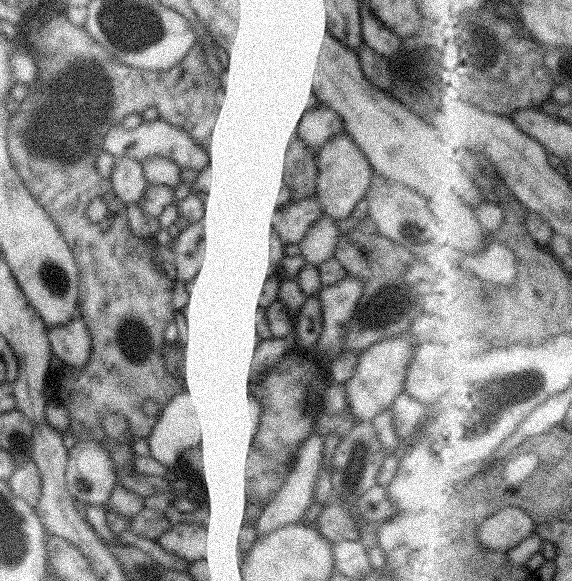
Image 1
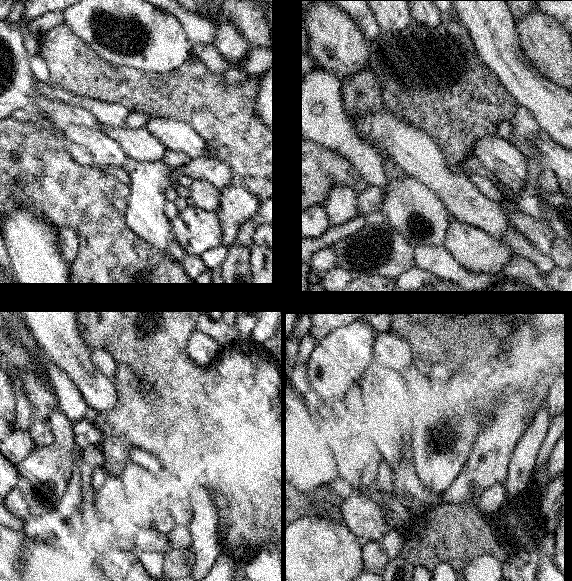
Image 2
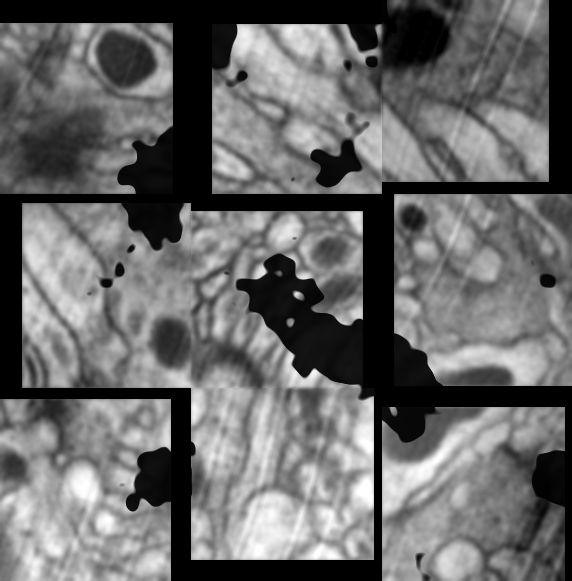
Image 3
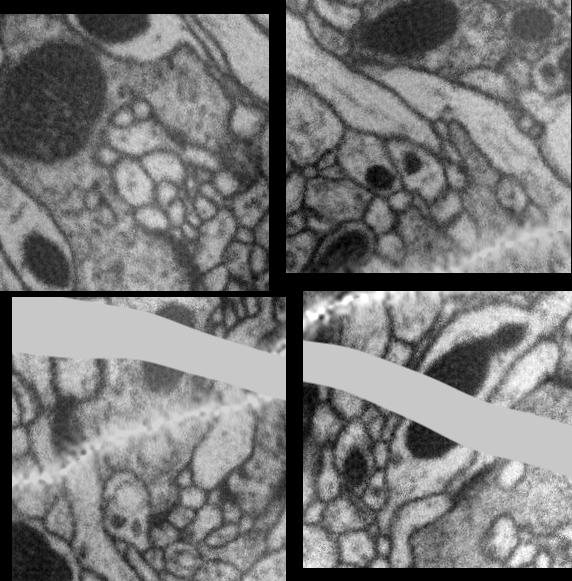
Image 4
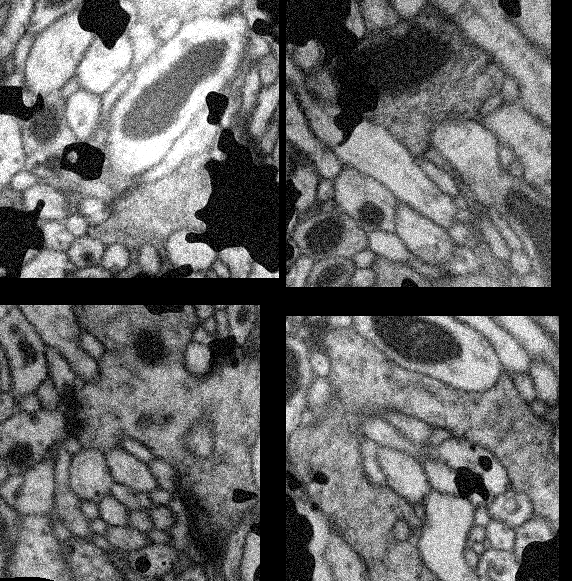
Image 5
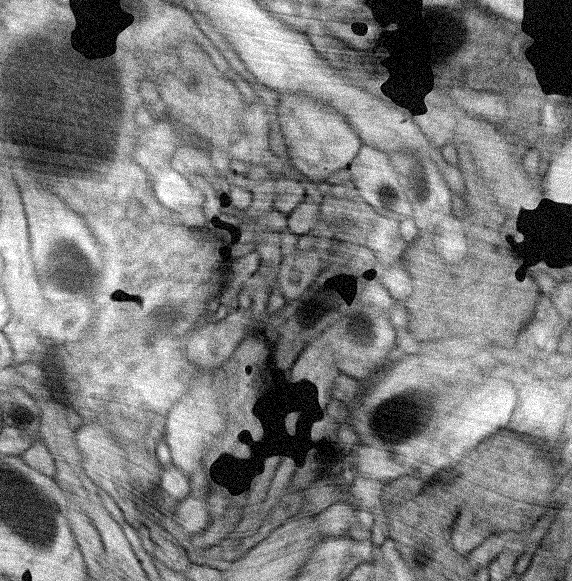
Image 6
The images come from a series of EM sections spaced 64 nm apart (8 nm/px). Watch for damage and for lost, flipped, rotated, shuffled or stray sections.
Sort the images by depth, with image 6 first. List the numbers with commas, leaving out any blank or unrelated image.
6, 4, 1, 3, 5, 2

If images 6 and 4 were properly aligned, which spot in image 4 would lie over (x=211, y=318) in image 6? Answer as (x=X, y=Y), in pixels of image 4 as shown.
(x=219, y=329)

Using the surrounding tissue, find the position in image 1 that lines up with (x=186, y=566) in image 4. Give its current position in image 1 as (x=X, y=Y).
(x=159, y=528)

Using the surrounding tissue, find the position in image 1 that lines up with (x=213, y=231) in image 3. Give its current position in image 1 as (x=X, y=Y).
(x=194, y=234)

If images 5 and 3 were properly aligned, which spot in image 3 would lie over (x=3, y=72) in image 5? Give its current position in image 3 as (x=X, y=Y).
(x=258, y=375)

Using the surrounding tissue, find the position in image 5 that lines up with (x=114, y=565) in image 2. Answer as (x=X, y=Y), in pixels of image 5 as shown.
(x=75, y=551)

